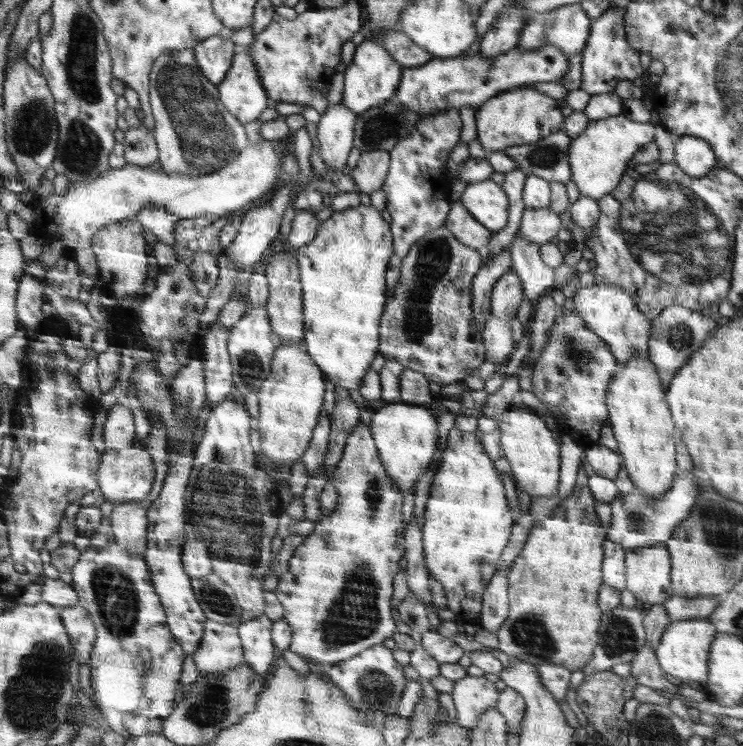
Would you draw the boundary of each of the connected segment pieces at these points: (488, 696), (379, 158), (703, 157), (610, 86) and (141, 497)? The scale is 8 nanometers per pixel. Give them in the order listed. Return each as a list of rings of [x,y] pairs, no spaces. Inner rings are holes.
[[[468,675],[454,683],[450,696],[457,713],[456,724],[470,730],[482,714],[495,707],[500,694],[486,677]]]
[[[372,150],[364,152],[350,172],[354,184],[362,194],[370,195],[382,188],[386,176],[388,176],[390,155],[384,150]]]
[[[684,135],[675,141],[673,162],[689,175],[701,177],[711,172],[716,155],[707,140]]]
[[[622,5],[616,7],[616,9],[609,8],[592,24],[590,40],[583,52],[582,85],[579,88],[591,96],[613,93],[619,82],[626,80],[633,82],[642,74],[642,66],[640,66],[636,49],[627,40],[623,22],[625,8],[622,8]]]
[[[139,443],[128,450],[107,450],[103,454],[99,471],[100,491],[105,501],[112,505],[122,505],[130,502],[145,503],[156,482],[156,464],[154,458],[147,452],[147,447]]]

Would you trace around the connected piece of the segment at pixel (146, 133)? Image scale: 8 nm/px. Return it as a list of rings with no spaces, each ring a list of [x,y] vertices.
[[[143,123],[137,128],[129,127],[125,134],[125,158],[128,163],[150,167],[160,160],[161,152],[154,128]]]

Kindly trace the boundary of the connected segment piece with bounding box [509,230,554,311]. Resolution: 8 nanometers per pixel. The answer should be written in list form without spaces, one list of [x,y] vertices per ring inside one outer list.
[[[519,230],[509,250],[513,270],[523,280],[524,294],[533,305],[534,311],[536,302],[540,301],[544,294],[554,290],[554,268],[544,264],[540,258],[540,245],[522,239]]]

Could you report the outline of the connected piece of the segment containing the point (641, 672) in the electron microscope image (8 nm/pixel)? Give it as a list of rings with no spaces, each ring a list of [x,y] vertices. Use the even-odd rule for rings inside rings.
[[[647,643],[639,650],[635,660],[630,661],[629,664],[631,676],[634,676],[634,680],[640,685],[649,686],[655,690],[666,689],[674,693],[679,692],[674,684],[667,682],[663,677],[664,672],[657,660],[655,649]]]

